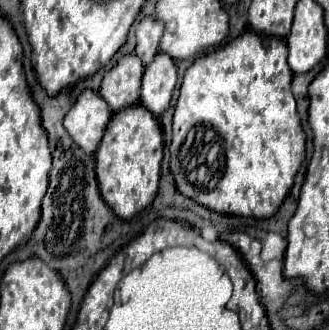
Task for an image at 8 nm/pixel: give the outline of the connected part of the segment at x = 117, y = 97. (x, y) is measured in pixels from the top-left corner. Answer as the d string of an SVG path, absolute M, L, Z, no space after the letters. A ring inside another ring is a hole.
M135 53L123 55L117 65L105 73L101 83L101 97L109 103L111 111L119 111L123 107L139 103L139 89L143 77L143 63Z

